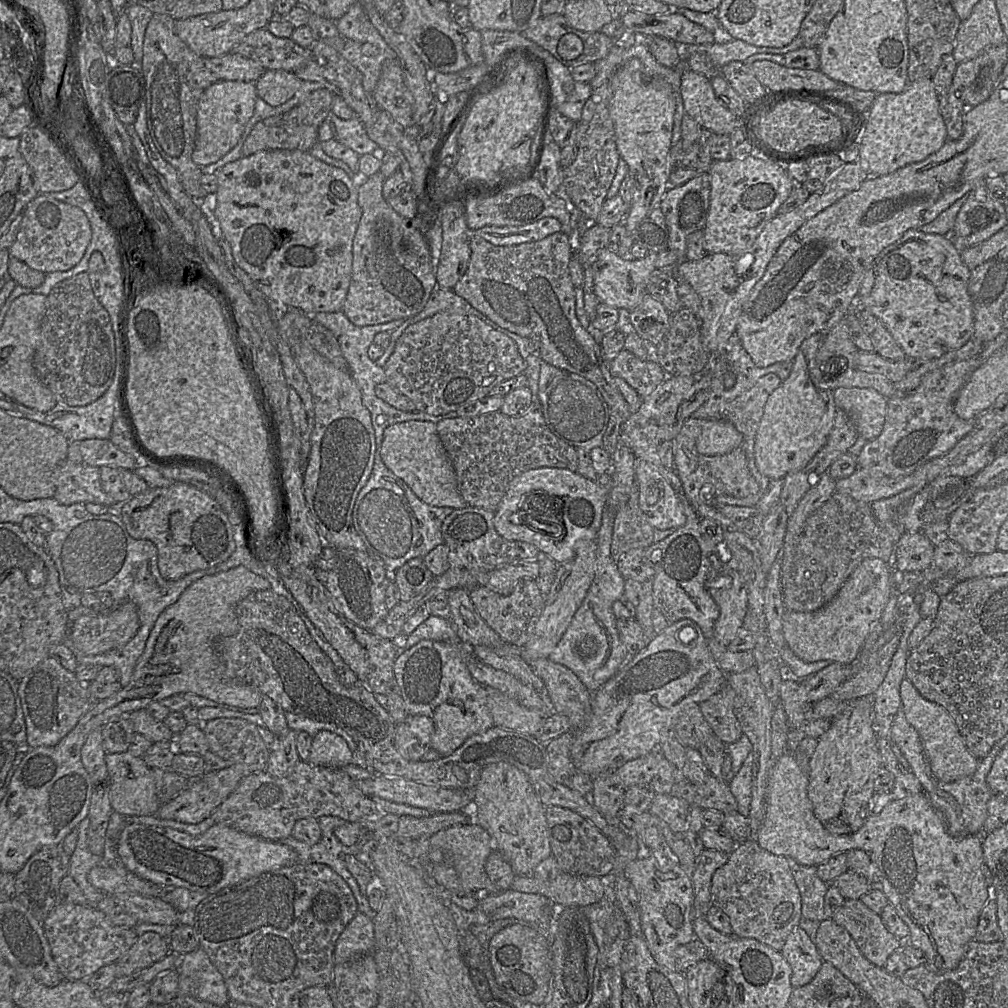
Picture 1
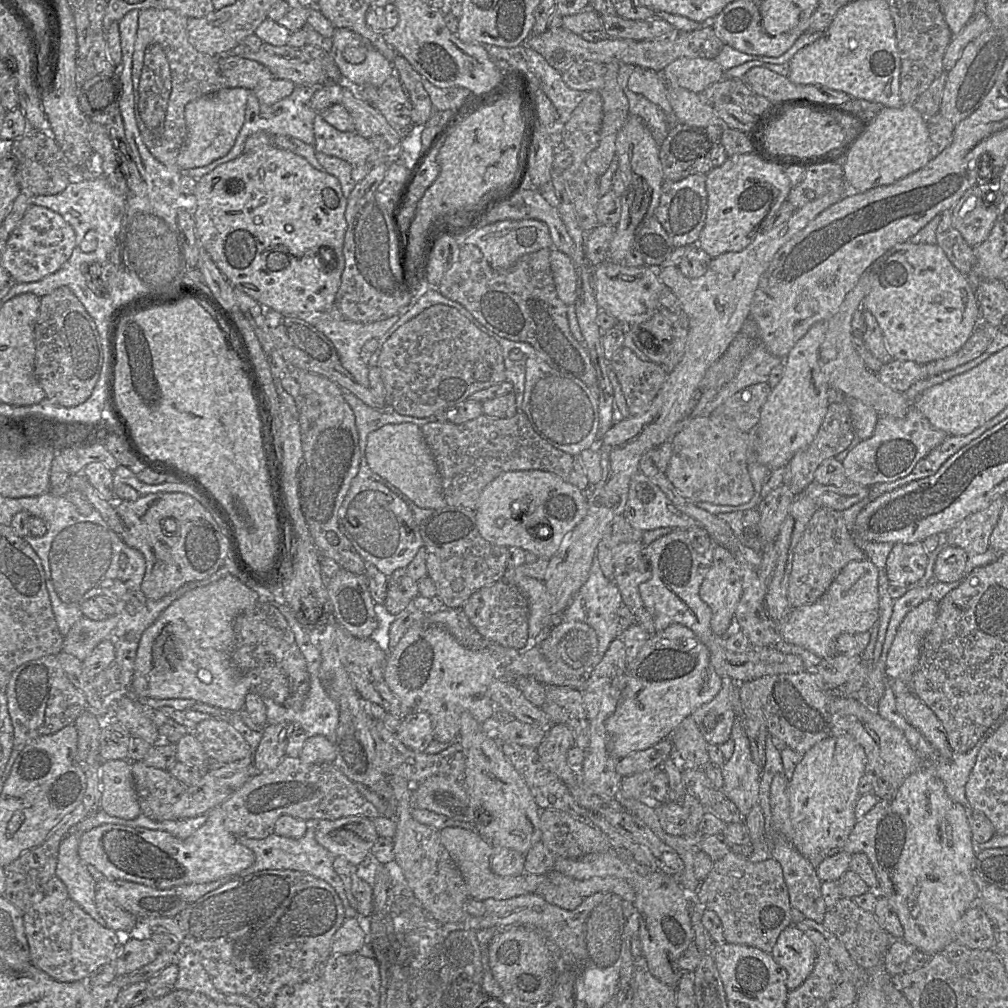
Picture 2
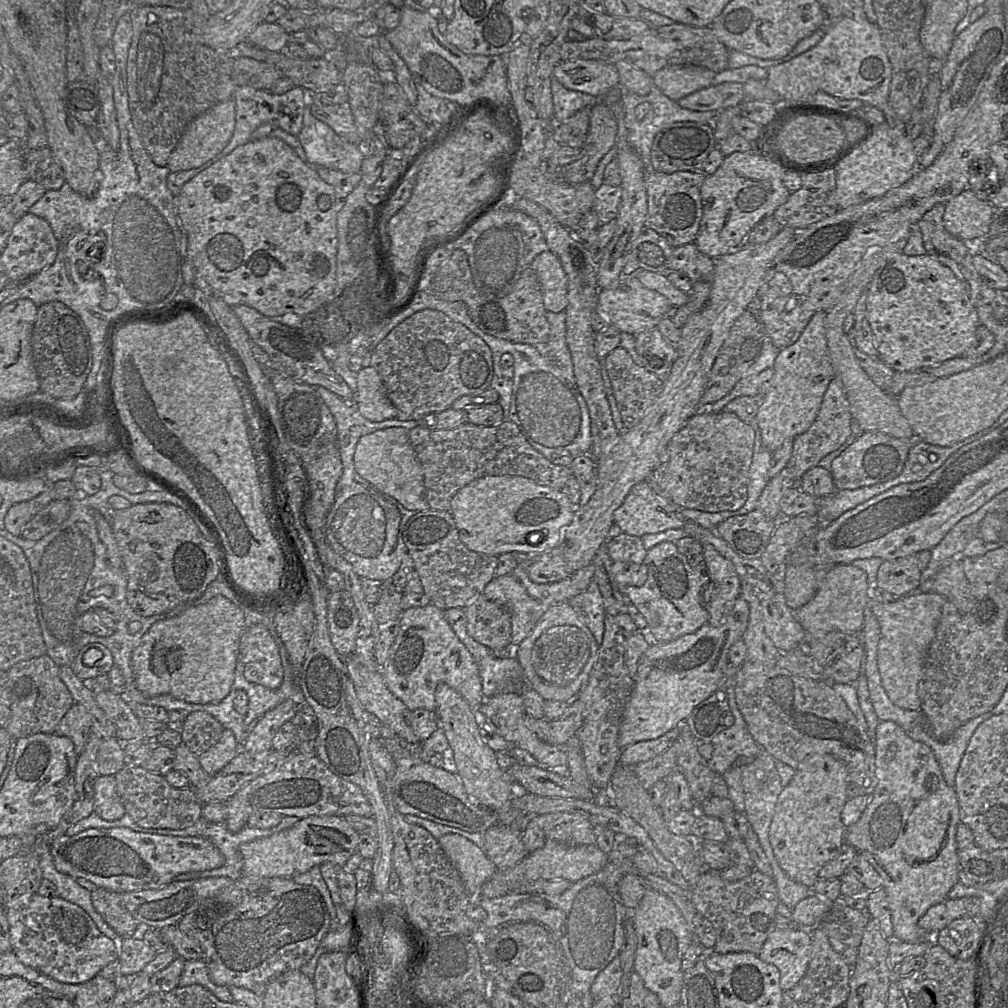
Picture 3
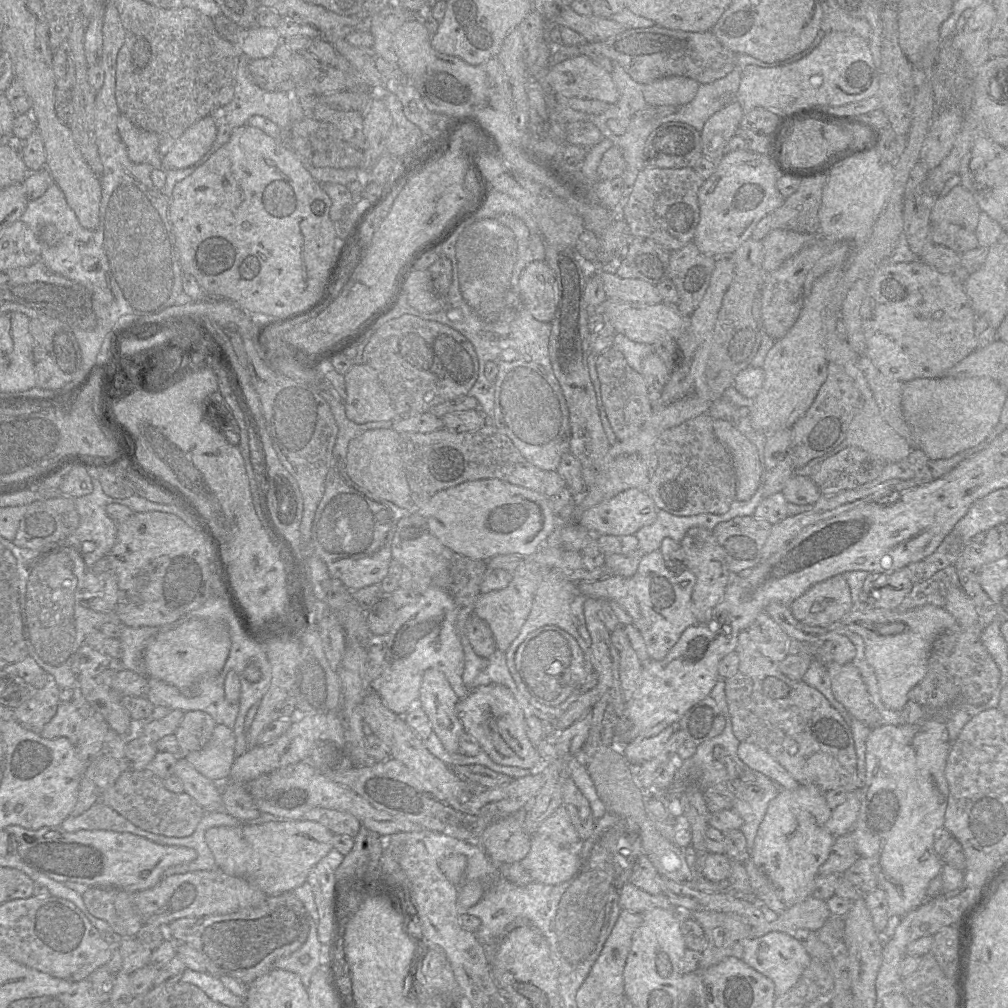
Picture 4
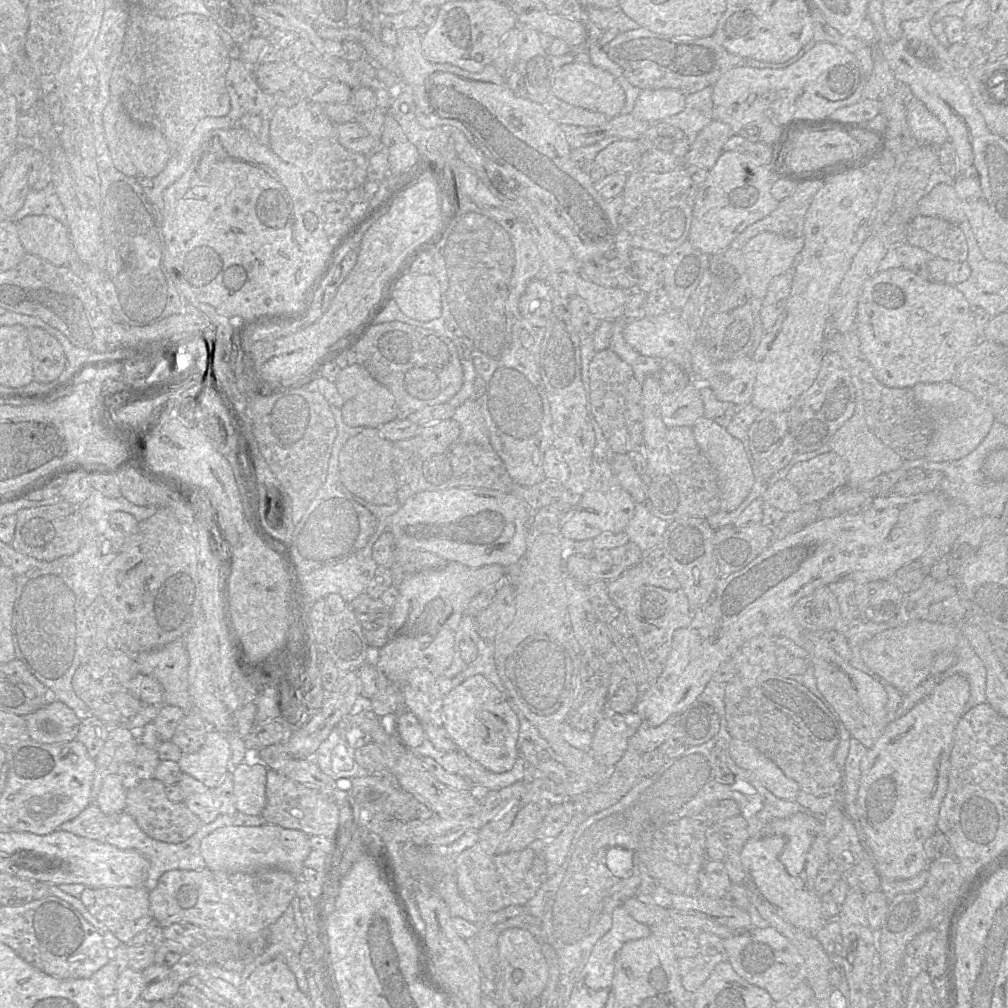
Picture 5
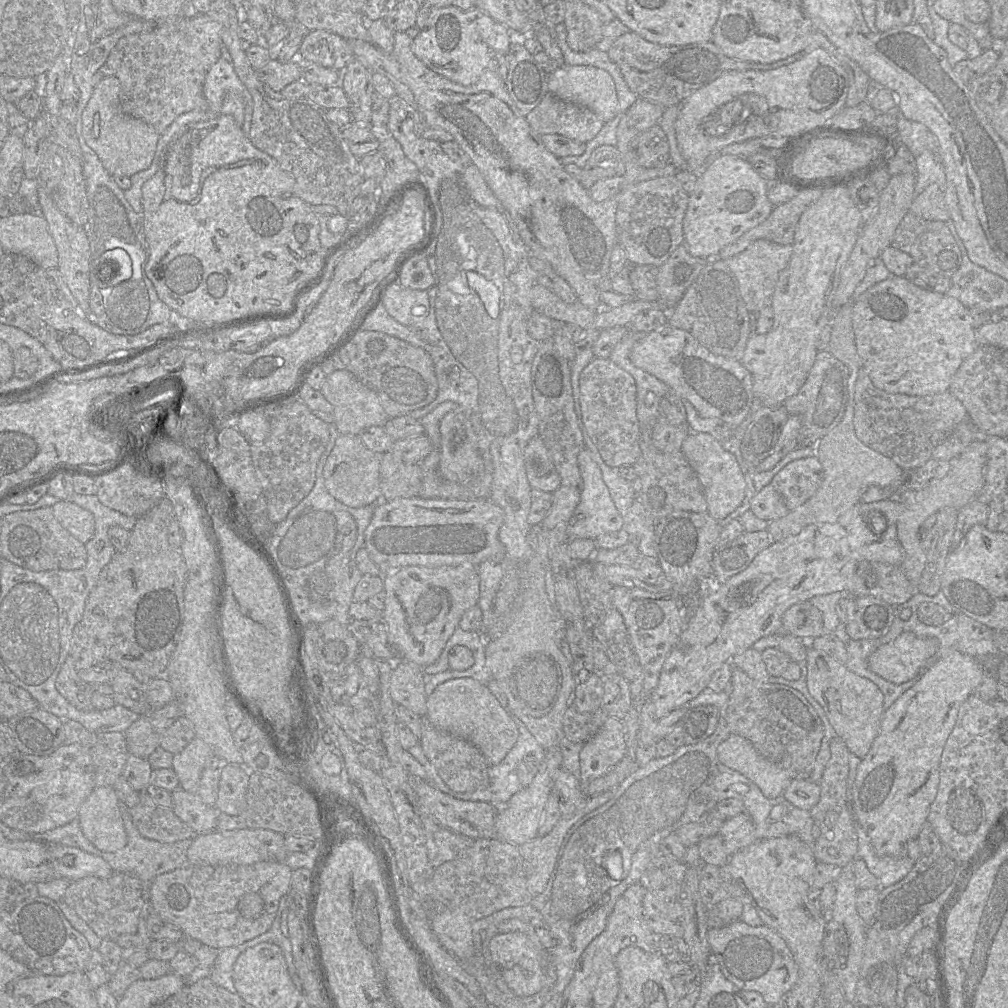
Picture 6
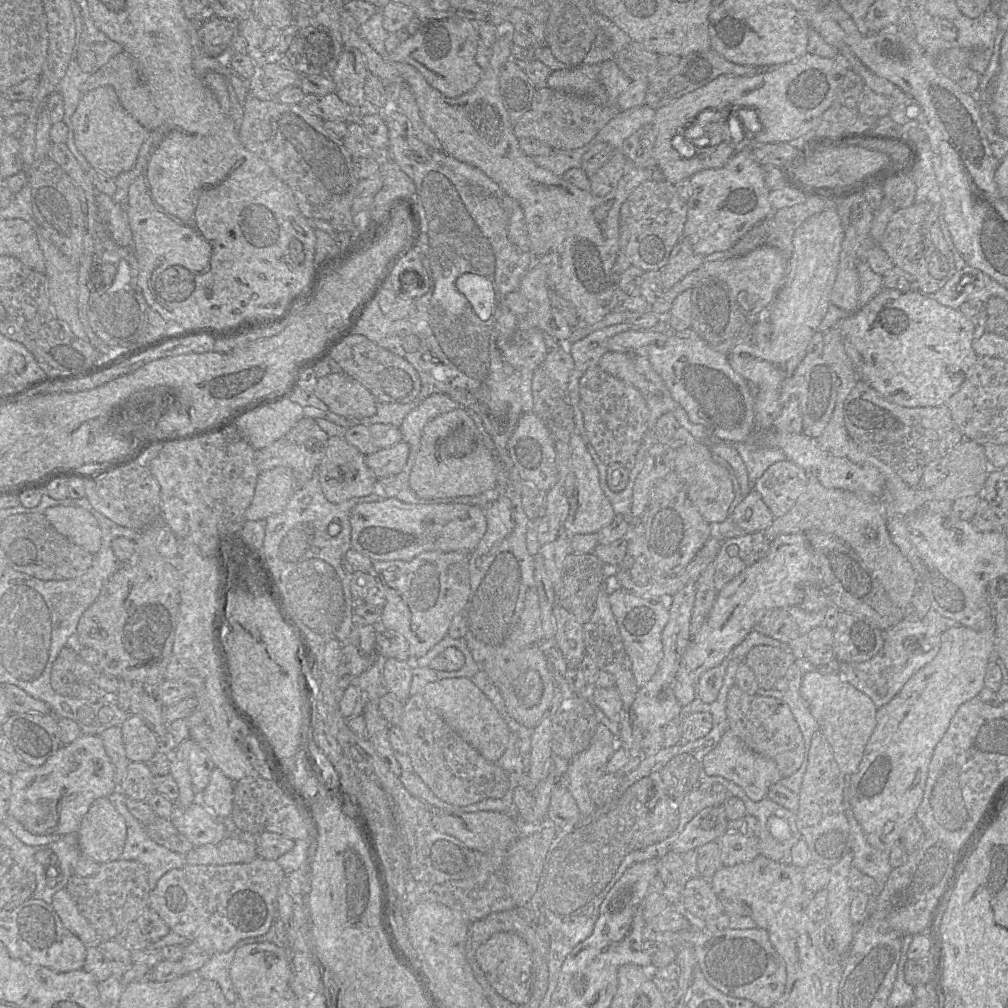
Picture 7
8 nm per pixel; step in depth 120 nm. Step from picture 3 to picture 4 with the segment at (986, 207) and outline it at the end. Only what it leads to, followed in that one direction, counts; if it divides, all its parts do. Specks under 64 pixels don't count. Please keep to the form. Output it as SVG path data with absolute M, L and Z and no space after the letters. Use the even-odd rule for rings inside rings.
M958 185L946 195L936 198L930 219L932 224L947 222L974 232L981 212L974 195Z

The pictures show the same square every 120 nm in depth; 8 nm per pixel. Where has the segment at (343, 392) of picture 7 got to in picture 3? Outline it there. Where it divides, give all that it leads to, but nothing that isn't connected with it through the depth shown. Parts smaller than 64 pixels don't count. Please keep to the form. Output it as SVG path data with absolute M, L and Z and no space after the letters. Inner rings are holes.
M364 367L357 372L353 403L360 414L372 422L397 418L397 410L387 397L383 381L373 367Z

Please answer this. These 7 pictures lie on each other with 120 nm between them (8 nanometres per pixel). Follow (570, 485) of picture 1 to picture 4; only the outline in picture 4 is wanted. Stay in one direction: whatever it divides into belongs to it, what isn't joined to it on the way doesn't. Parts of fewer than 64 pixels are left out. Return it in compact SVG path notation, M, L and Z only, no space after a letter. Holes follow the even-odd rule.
M496 478L467 481L439 491L422 507L415 510L426 519L430 532L444 546L477 560L489 560L504 554L532 556L546 545L550 535L560 526L560 518L552 511L550 498Z

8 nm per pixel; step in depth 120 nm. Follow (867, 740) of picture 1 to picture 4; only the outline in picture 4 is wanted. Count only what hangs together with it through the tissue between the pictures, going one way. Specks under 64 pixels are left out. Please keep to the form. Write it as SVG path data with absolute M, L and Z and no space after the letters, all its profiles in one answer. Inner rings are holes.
M815 785L781 789L768 805L749 857L778 889L787 908L812 896L818 870L827 860L835 842L827 828L831 814L825 792Z

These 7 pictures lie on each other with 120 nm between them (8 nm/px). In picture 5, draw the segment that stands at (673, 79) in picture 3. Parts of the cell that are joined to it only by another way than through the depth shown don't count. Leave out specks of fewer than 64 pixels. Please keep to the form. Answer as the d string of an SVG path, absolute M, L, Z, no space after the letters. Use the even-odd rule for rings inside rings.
M671 88L644 89L636 99L631 114L638 120L654 124L681 112L686 95Z

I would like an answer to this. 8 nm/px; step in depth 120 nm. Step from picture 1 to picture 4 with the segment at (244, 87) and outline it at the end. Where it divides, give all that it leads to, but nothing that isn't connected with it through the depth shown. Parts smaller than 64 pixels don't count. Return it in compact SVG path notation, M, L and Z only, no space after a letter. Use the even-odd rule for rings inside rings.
M211 115L191 125L175 142L170 151L162 157L164 171L190 167L200 161L212 147L217 128Z

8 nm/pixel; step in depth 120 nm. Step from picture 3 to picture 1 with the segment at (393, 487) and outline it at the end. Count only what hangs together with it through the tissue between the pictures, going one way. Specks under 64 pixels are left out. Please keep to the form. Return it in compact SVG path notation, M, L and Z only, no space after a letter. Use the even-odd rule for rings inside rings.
M411 420L390 425L384 431L378 452L385 466L426 504L453 509L468 506L458 491L454 468L440 441L435 423Z

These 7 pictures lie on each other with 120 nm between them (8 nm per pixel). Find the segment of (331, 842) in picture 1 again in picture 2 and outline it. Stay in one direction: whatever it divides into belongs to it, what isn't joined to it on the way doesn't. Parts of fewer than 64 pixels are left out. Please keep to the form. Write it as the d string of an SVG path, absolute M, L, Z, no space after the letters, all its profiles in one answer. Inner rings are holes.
M318 819L307 820L307 831L301 838L293 839L272 833L266 838L247 838L245 836L236 836L237 840L244 846L251 849L255 854L254 863L241 871L238 877L244 877L263 870L296 870L311 874L317 878L320 878L330 884L338 896L340 897L345 916L357 918L359 914L354 909L347 898L344 883L340 876L335 872L333 868L333 862L336 858L330 851L320 845L315 839L315 828L318 824Z

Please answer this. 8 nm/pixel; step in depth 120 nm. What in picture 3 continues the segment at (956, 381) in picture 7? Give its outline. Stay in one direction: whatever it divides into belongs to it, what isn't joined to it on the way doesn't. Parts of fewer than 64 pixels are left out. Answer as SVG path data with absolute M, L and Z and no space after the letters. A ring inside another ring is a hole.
M903 252L890 256L876 271L875 276L866 290L868 320L873 332L875 347L879 359L894 371L912 371L924 367L938 365L944 361L964 356L974 342L976 329L980 324L977 308L973 305L967 285L959 279L954 272L932 256L908 256Z

